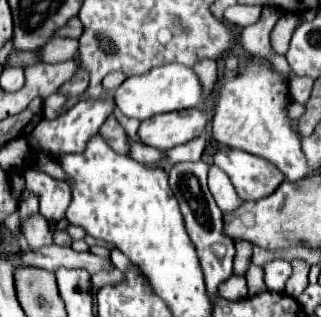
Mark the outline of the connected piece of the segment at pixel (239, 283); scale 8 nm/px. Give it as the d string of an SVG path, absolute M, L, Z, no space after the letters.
M230 276L220 288L218 294L230 301L239 301L248 296L246 280L242 276Z

